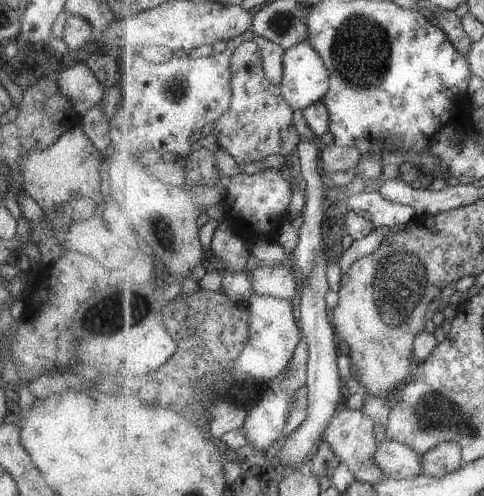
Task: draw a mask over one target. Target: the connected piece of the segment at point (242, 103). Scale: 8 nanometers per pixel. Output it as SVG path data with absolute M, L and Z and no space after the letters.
M255 41L243 43L235 51L231 66L233 101L230 109L217 122L209 124L206 131L216 136L219 147L226 150L237 164L265 162L271 154L284 157L293 152L301 140L293 126L294 107L283 96L282 87L267 78L260 46Z

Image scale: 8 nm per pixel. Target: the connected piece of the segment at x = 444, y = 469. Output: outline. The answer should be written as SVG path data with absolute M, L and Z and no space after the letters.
M445 441L434 449L428 450L423 454L423 462L424 474L432 477L447 476L465 464L461 445L453 441Z

